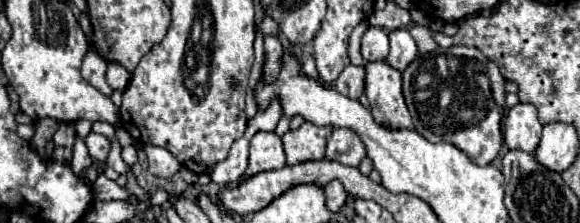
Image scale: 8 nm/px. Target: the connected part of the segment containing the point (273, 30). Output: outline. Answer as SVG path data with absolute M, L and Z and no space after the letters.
M264 17L262 23L258 25L258 31L266 37L266 35L274 35L278 37L278 23L272 19L272 17Z

